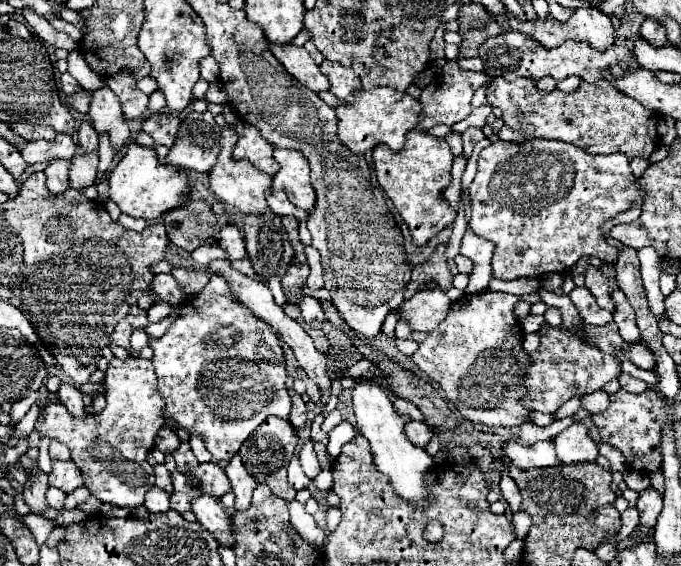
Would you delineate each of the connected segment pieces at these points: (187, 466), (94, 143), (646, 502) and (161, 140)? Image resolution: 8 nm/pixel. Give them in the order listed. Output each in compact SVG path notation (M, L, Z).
M182 442L172 456L174 456L180 472L192 472L192 470L198 466L198 460L196 460L196 456L192 454L188 442Z
M82 122L80 124L80 128L78 128L78 140L80 140L80 146L86 152L92 152L92 150L98 148L98 132L88 122Z
M646 488L640 492L636 508L640 510L640 526L644 528L654 528L656 518L662 510L662 494L656 488Z
M150 114L144 120L142 130L148 132L156 144L164 144L172 148L178 134L178 124L180 124L180 118L174 114Z

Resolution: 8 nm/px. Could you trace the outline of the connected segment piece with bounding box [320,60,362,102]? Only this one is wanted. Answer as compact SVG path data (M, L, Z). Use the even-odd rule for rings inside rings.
M324 60L322 66L320 66L320 70L322 70L324 76L328 76L328 80L330 80L330 84L332 84L332 86L330 86L330 92L332 92L338 100L342 100L342 102L346 102L346 100L352 96L352 92L356 92L356 90L362 88L358 76L356 76L350 68L344 68L344 66L338 64L338 62Z

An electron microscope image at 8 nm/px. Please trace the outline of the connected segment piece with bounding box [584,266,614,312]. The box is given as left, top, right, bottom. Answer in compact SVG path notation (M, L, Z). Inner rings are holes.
M590 266L590 268L586 270L584 278L586 278L586 288L594 294L594 298L596 298L596 302L598 302L598 306L602 306L604 310L612 312L612 310L614 310L614 302L610 300L612 288L610 288L610 284L608 284L608 278L606 278L606 276L602 276L600 268Z

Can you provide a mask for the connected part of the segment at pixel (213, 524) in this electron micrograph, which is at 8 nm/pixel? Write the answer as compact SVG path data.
M198 496L198 500L192 500L192 512L196 514L196 520L224 546L232 546L234 538L230 536L228 528L228 512L220 506L220 502L214 496Z

